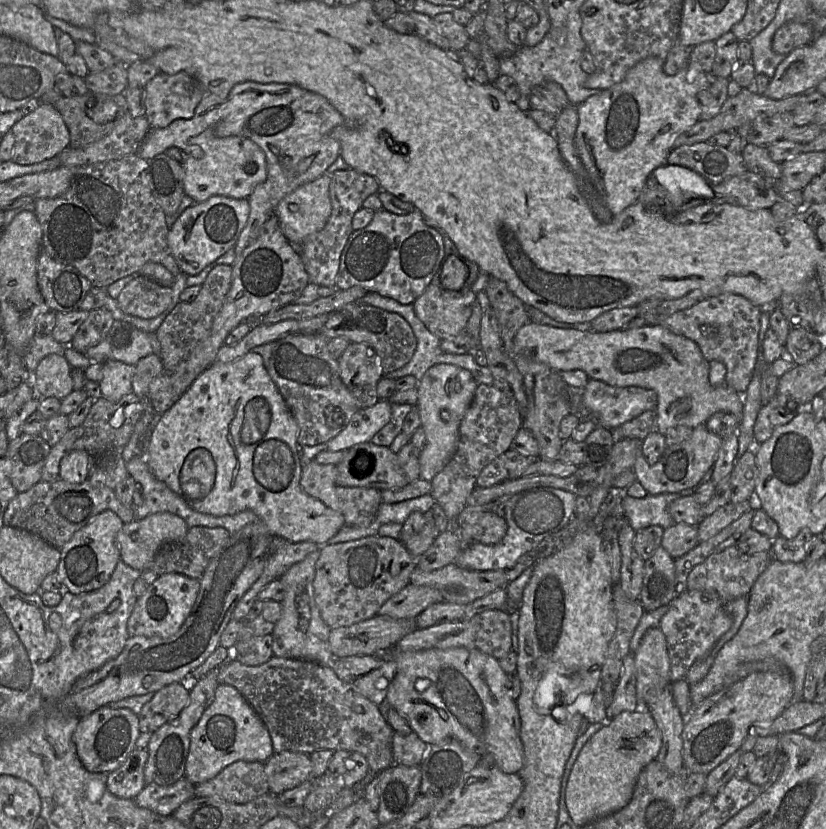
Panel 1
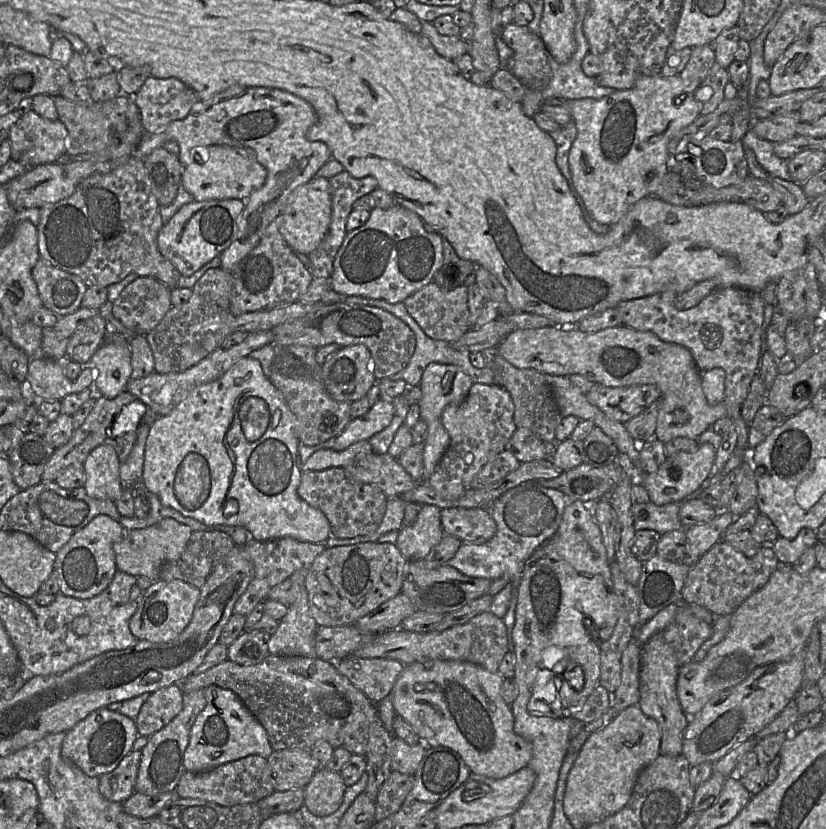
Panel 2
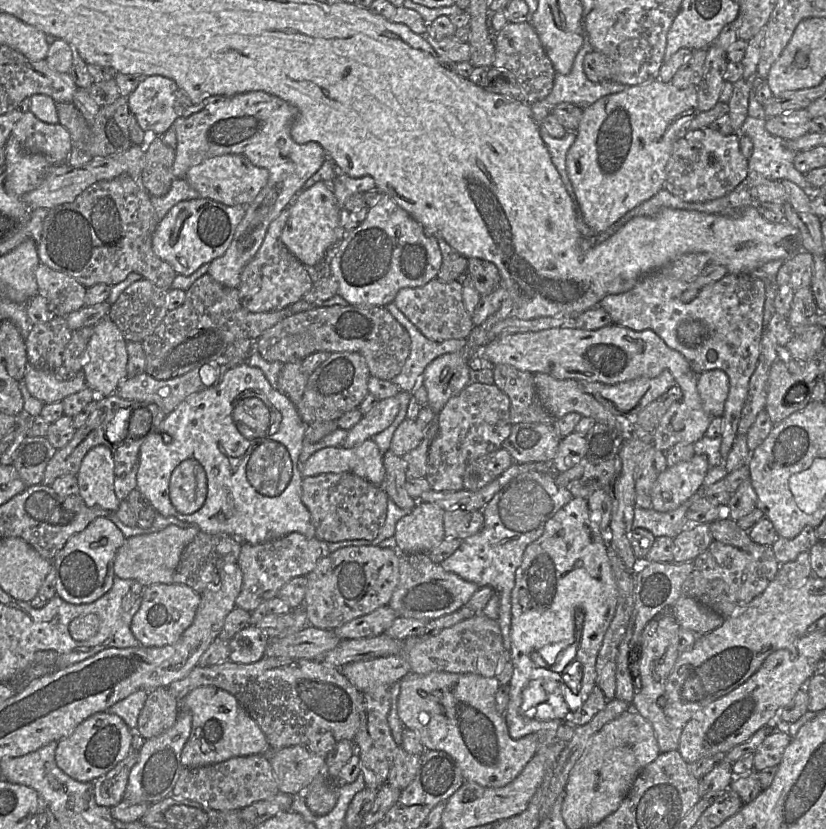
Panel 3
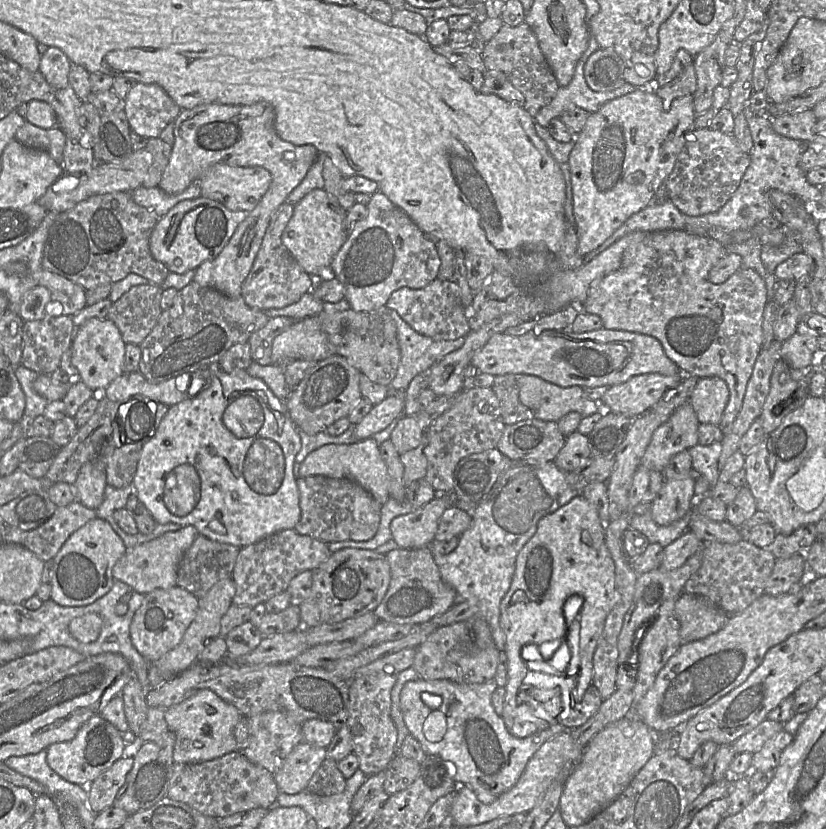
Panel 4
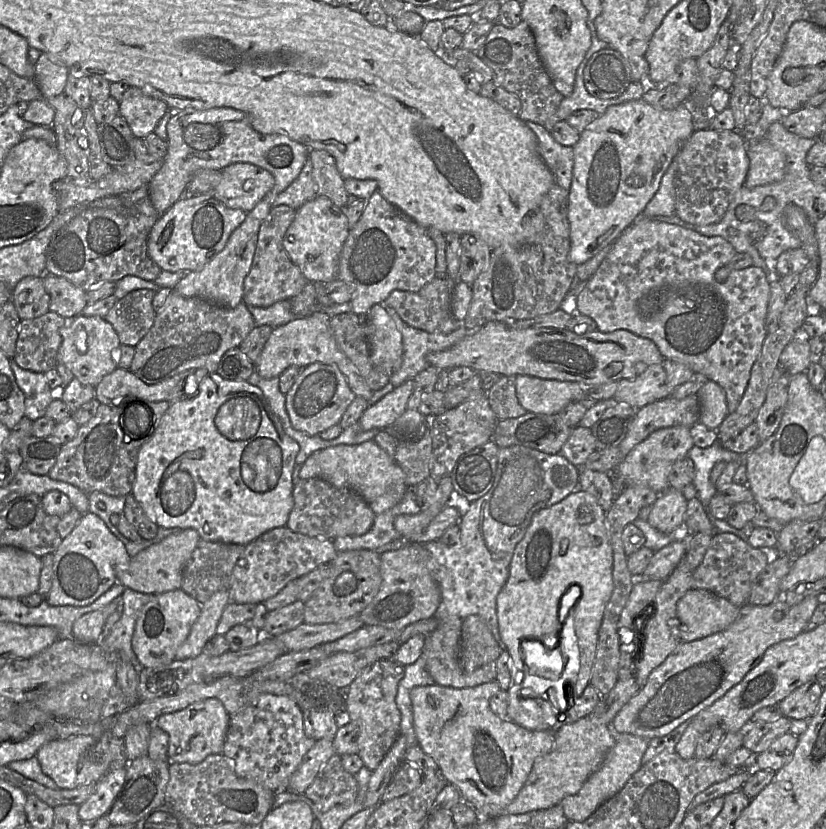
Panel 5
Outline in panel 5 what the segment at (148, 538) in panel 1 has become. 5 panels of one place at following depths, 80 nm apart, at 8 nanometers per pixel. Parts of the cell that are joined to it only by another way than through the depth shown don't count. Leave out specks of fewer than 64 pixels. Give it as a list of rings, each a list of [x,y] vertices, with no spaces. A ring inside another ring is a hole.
[[[187,528],[143,549],[131,557],[126,566],[118,568],[118,582],[125,588],[146,594],[160,594],[181,589],[183,568],[200,539],[201,537],[195,529]]]

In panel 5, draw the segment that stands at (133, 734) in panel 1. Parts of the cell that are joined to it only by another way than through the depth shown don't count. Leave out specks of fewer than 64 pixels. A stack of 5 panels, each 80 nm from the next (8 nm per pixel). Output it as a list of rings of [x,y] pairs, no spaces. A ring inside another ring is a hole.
[[[104,732],[100,736],[79,735],[68,739],[52,739],[36,752],[36,758],[45,775],[50,777],[59,789],[73,789],[90,782],[98,782],[108,771],[110,762],[109,740],[112,735]]]

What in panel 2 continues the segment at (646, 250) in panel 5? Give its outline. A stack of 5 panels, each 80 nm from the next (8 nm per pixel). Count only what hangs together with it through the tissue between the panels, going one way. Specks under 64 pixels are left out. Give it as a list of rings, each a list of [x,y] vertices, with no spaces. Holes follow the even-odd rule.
[[[718,287],[699,304],[686,310],[675,307],[676,297],[674,291],[664,291],[623,301],[616,309],[622,316],[622,325],[637,331],[651,331],[664,342],[679,344],[690,350],[700,372],[713,368],[725,371],[723,402],[731,424],[721,435],[722,440],[711,470],[712,476],[715,476],[721,472],[736,448],[736,419],[741,417],[741,407],[757,374],[761,357],[761,328],[766,303],[760,292],[738,287]]]

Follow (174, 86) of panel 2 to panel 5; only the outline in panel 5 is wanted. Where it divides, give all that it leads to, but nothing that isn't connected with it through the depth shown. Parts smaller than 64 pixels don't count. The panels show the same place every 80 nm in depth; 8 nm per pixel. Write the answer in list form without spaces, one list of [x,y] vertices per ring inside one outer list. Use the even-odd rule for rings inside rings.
[[[131,86],[119,103],[119,114],[126,120],[135,137],[145,138],[169,110],[168,105]]]

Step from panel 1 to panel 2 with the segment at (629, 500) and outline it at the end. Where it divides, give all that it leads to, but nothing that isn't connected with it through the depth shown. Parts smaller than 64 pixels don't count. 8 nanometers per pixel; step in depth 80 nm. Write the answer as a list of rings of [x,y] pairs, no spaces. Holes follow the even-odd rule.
[[[685,501],[668,503],[665,505],[655,505],[653,502],[632,503],[632,514],[634,519],[634,529],[654,530],[660,535],[682,527],[679,511]]]

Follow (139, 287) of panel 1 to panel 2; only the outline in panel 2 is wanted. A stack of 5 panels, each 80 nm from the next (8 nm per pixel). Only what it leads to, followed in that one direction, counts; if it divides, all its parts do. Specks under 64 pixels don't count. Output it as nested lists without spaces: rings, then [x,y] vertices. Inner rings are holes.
[[[138,276],[112,302],[112,315],[131,333],[146,335],[166,315],[171,305],[171,288],[149,276]]]

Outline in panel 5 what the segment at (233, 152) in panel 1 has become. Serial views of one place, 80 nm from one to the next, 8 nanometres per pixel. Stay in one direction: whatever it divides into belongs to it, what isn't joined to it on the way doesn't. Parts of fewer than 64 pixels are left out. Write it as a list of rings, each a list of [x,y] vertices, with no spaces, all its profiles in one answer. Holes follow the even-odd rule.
[[[234,163],[221,170],[222,178],[213,191],[213,196],[231,209],[251,211],[273,188],[275,179],[273,175],[250,163]]]

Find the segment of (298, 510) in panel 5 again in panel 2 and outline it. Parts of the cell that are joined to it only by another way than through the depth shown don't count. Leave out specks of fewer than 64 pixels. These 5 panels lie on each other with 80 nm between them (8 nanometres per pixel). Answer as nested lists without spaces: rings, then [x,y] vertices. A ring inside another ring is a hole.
[[[341,467],[302,471],[298,495],[325,514],[331,526],[331,536],[336,538],[353,538],[375,532],[383,520],[389,499],[378,486],[348,478]]]

